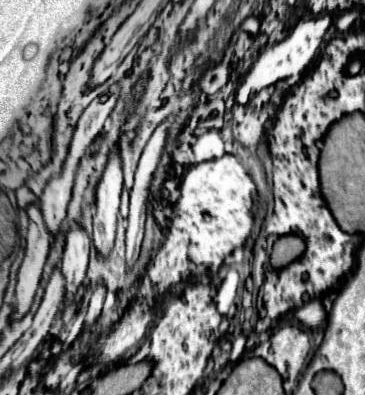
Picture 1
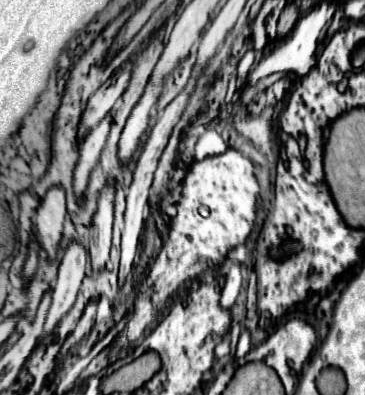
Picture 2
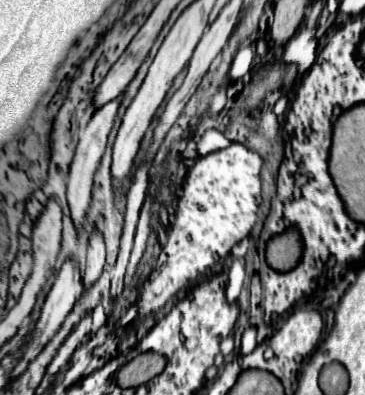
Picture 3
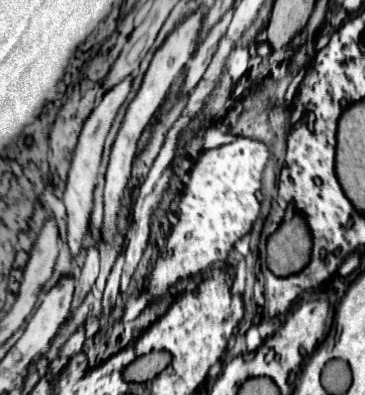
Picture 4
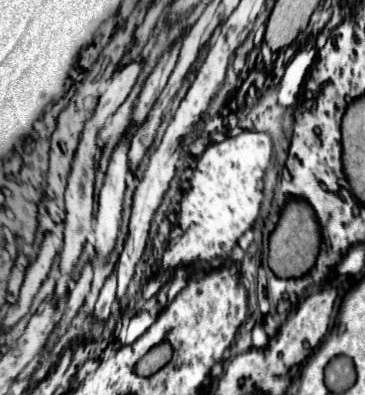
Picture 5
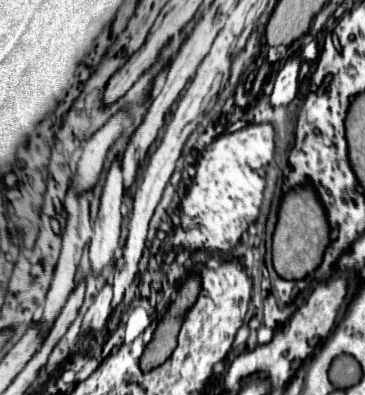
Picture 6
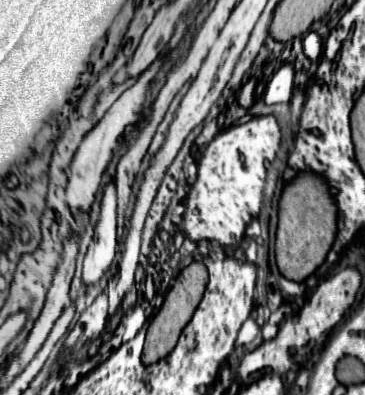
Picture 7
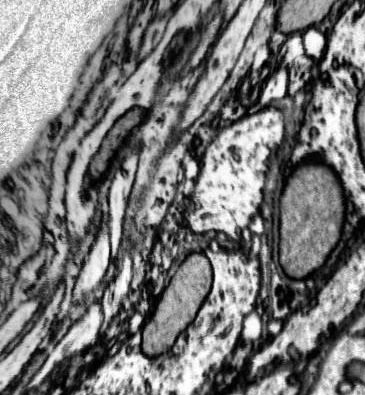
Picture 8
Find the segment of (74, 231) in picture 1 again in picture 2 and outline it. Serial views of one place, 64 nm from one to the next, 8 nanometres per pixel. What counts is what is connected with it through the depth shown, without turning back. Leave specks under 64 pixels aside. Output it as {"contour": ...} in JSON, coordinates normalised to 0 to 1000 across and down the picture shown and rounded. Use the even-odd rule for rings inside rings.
{"contour":[[[197,608],[159,678],[159,709],[148,719],[142,775],[121,820],[121,851],[137,846],[148,825],[164,815],[164,805],[203,775],[219,719],[236,699],[236,658],[241,658],[241,633],[219,613]]]}

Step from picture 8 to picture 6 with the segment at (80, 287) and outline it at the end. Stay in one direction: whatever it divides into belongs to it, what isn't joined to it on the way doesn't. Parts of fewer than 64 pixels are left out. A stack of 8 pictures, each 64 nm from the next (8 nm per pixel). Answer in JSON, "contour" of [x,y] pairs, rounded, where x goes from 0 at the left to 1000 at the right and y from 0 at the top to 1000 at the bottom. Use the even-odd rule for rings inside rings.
{"contour":[[[318,400],[290,446],[290,466],[274,501],[274,537],[258,562],[258,597],[247,613],[247,663],[263,694],[274,694],[279,678],[290,678],[307,663],[312,638],[329,618],[334,501],[340,501],[340,461],[329,435],[329,400]]]}

